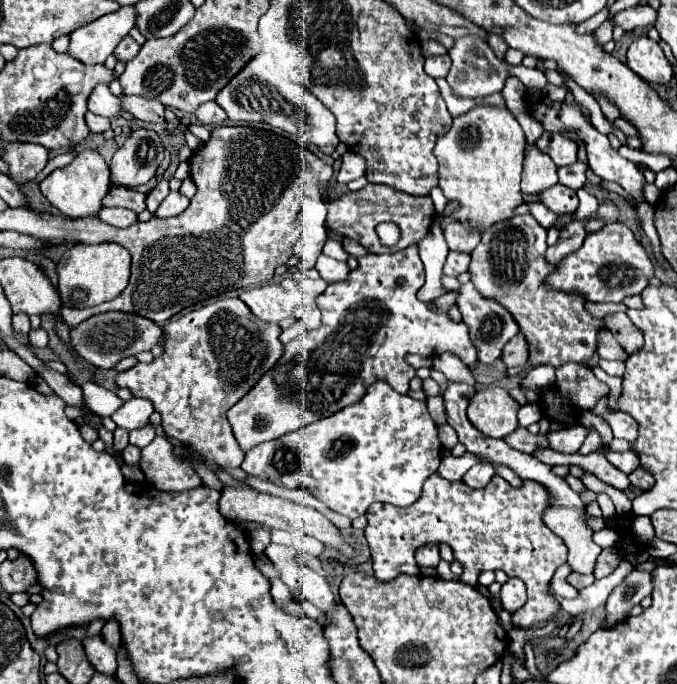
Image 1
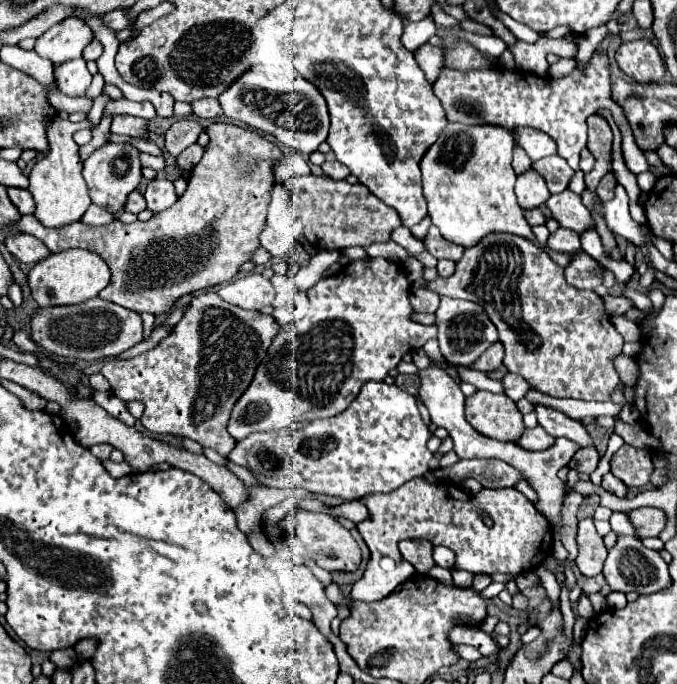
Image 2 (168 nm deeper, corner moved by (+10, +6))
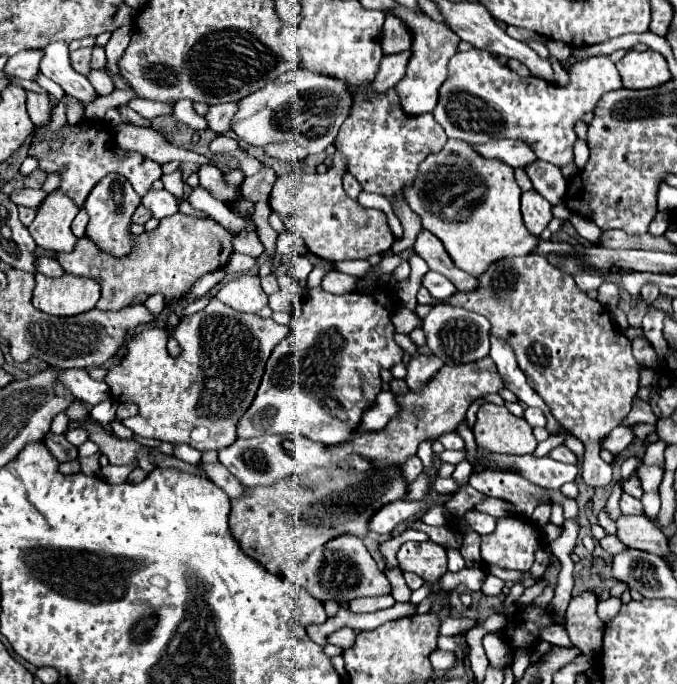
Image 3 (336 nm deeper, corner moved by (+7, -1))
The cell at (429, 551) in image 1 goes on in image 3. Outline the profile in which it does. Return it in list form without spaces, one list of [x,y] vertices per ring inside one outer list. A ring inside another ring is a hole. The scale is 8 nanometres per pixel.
[[[434,541],[424,543],[404,543],[398,551],[398,567],[402,571],[416,573],[424,579],[426,585],[430,585],[430,593],[436,595],[431,611],[439,612],[445,607],[451,606],[448,591],[440,589],[438,583],[442,575],[448,571],[448,557],[446,549]],[[444,591],[446,595],[440,597],[438,593]]]

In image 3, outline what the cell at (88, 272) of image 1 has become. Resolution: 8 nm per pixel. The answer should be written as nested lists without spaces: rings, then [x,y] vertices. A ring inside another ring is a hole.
[[[36,273],[36,287],[32,305],[38,311],[56,317],[72,317],[96,307],[100,299],[100,285],[94,279],[62,275],[58,279]]]

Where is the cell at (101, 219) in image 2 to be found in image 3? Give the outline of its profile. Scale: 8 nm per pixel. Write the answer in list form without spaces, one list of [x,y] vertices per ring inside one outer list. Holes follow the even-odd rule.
[[[80,209],[78,217],[74,217],[74,221],[72,221],[72,233],[76,237],[82,237],[86,231],[86,225],[88,225],[88,213],[86,213],[86,209]]]

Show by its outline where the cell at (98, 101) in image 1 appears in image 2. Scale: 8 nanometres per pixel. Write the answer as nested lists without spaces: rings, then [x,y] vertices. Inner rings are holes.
[[[69,60],[55,68],[55,78],[59,84],[59,90],[67,96],[85,96],[87,88],[91,86],[91,72],[87,70],[85,60]]]

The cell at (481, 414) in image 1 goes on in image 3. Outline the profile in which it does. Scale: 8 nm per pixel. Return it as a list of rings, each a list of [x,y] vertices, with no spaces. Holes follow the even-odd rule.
[[[482,403],[478,409],[478,419],[472,429],[476,445],[488,453],[506,455],[526,455],[534,453],[538,441],[532,435],[532,427],[514,417],[506,407],[494,403]]]

